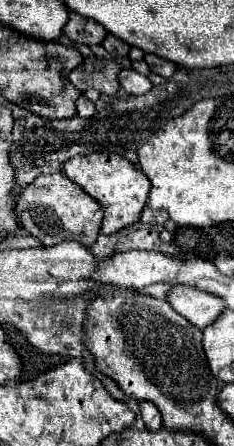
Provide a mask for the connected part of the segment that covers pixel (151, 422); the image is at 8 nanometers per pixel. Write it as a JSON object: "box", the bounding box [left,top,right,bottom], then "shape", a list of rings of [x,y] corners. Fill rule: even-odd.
{"box":[139,402,161,430],"shape":[[[139,402],[139,408],[141,408],[141,416],[143,416],[143,422],[149,430],[159,430],[161,428],[161,412],[155,404],[151,402]]]}

